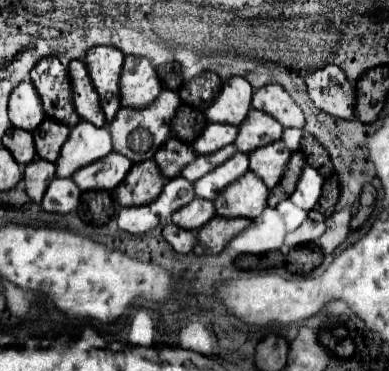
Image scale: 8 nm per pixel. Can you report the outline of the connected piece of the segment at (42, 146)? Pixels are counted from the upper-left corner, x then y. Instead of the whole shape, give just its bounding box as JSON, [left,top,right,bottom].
[33,117,69,161]

